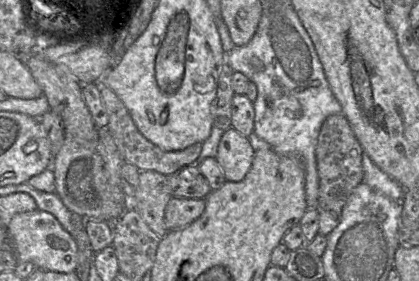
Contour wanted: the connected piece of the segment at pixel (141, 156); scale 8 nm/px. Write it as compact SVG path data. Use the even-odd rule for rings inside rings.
M97 85L100 89L101 98L108 114L108 124L106 129L110 133L113 141L124 160L136 166L140 171L156 171L165 176L170 176L180 169L197 164L203 148L203 143L195 143L183 150L164 151L147 140L137 129L131 115L121 99L108 87Z

